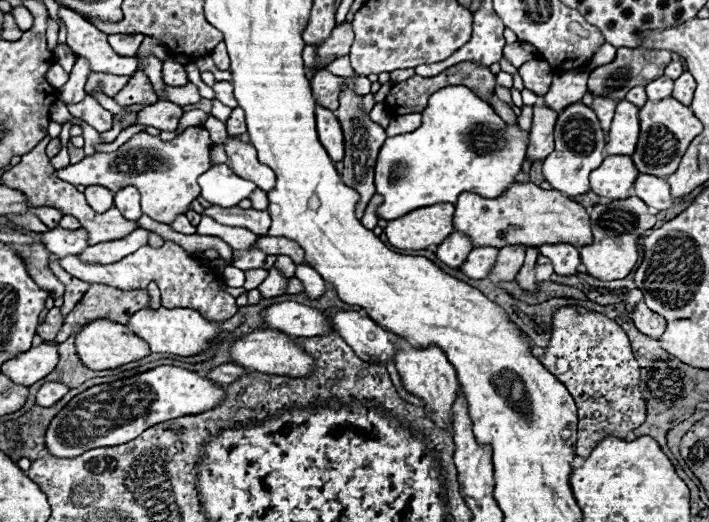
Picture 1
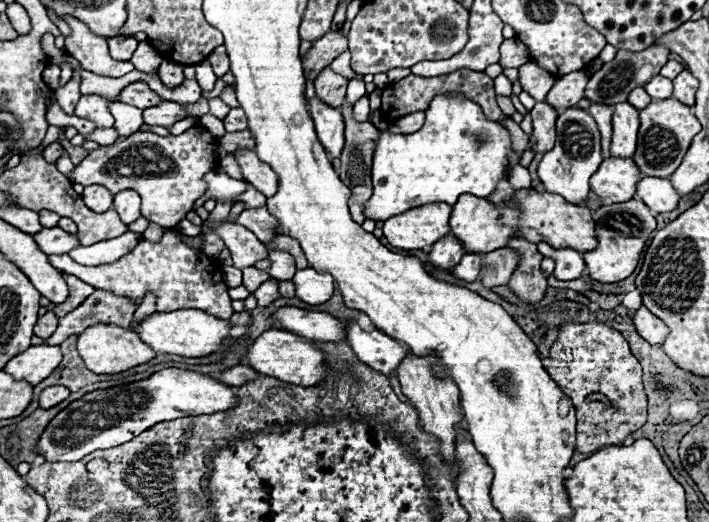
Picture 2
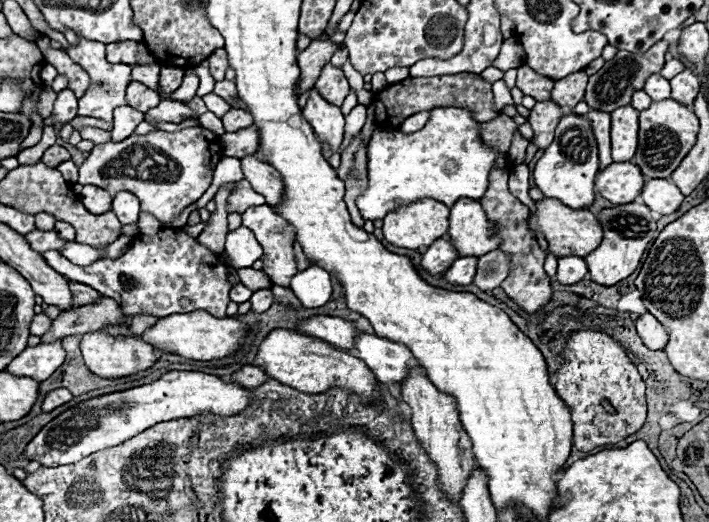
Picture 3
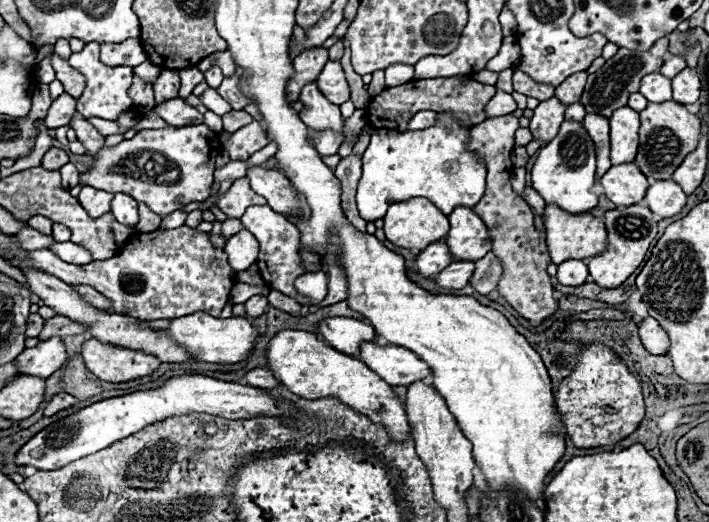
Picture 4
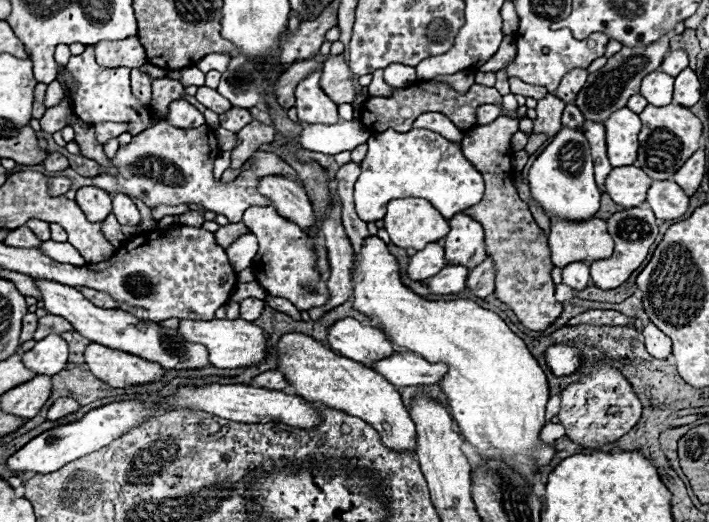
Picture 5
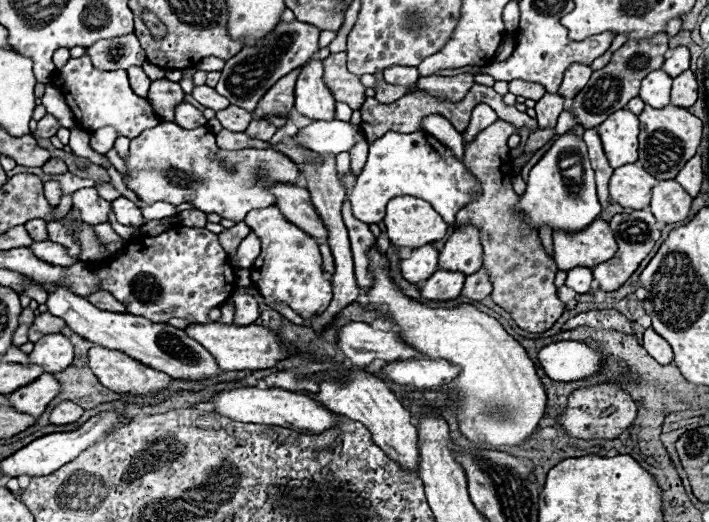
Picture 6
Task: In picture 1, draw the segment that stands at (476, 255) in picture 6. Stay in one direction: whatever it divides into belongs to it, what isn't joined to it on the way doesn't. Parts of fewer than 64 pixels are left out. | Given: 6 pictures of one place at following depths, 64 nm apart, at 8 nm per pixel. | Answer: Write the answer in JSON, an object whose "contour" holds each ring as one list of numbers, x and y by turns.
{"contour":[[532,182,514,184,500,198,482,198,472,192,464,192,458,196,454,204,454,230,462,232,470,238,474,248,480,246,508,246,508,244,524,244,524,246,542,246,542,244,572,244,576,248,592,244,590,232,590,214,578,202,562,196,556,190,542,190]]}

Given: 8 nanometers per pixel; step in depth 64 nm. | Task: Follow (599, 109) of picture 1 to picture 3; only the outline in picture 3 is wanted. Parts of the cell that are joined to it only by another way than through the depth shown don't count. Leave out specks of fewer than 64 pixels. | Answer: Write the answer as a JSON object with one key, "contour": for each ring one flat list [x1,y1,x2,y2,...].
{"contour":[[590,110,586,114,586,118,590,120,592,132,594,132,596,142,598,142,600,170,604,170,606,166,612,164,612,158,610,158,610,114,600,112,600,110]]}

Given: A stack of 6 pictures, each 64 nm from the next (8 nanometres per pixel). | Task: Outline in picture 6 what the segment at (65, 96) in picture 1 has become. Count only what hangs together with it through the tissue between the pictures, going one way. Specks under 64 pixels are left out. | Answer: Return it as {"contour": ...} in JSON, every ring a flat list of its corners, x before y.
{"contour":[[46,114,46,116,38,122,36,132,34,132,34,138,36,138,36,140,40,140,40,138,52,138,58,128,60,128,60,124,56,122,56,118,50,116,50,114]]}

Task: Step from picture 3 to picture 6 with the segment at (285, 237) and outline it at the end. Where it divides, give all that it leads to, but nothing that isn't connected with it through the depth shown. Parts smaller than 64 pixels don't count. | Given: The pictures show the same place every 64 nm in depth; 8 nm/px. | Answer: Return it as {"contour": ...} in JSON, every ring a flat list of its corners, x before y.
{"contour":[[276,206,252,210,246,214,244,222,262,240,262,252,252,266,252,282,262,294,264,304,272,306,282,302,304,320,312,320,314,316,322,314,332,300,332,286,330,280,324,278,322,256,316,240,302,232,298,226,290,224]]}

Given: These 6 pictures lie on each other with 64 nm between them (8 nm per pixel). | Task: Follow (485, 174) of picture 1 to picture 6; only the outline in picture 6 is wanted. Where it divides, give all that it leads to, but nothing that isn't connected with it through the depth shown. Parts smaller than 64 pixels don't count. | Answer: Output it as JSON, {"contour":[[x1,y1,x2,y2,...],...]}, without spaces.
{"contour":[[388,132,382,138,370,144,368,160,362,174,356,178,356,184,348,196,352,214,364,224,378,224,384,218,384,206,394,196,418,196,428,200,434,210,444,218,444,222,454,224,456,212,476,196,478,182,458,162,452,152,440,144,428,132,398,134]]}

